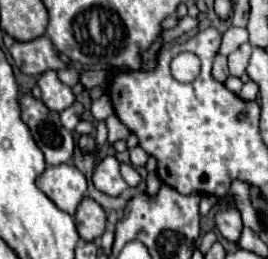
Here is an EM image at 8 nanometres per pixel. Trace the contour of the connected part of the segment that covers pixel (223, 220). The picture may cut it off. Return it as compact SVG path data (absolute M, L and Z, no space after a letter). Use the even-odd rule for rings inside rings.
M224 207L220 211L216 211L216 227L220 229L220 233L228 239L228 241L238 241L240 231L242 231L242 219L240 213L232 207Z

